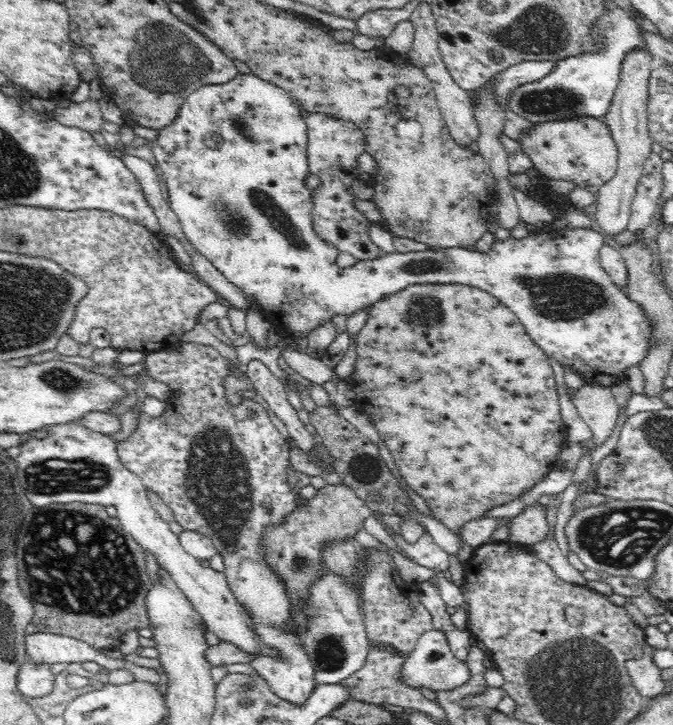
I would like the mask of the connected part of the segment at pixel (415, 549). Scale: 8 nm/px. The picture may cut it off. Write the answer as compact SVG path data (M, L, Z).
M424 533L417 544L409 544L403 536L394 535L399 551L424 568L437 570L439 575L448 575L450 557L428 533Z

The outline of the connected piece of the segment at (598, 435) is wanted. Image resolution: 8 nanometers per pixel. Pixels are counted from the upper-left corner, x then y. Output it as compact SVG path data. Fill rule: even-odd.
M587 384L579 392L573 394L572 398L581 418L595 434L595 440L590 443L599 445L606 442L623 417L611 390L600 384Z

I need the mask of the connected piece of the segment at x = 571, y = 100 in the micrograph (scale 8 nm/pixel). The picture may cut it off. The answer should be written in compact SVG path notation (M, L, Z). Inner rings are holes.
M612 1L606 2L608 12L600 24L594 26L594 37L601 40L603 49L598 54L572 56L558 60L556 72L548 78L520 85L507 98L509 109L532 124L544 122L570 121L584 117L596 117L603 120L610 114L616 90L622 80L622 66L626 55L633 50L646 47L640 31L628 13L620 10Z

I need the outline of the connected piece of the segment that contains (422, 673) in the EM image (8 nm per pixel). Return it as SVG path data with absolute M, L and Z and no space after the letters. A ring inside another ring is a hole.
M428 630L418 640L416 650L410 654L404 653L406 664L402 670L402 679L412 685L426 686L434 691L456 690L460 686L466 686L472 682L472 670L465 660L452 653L448 639L439 630Z

